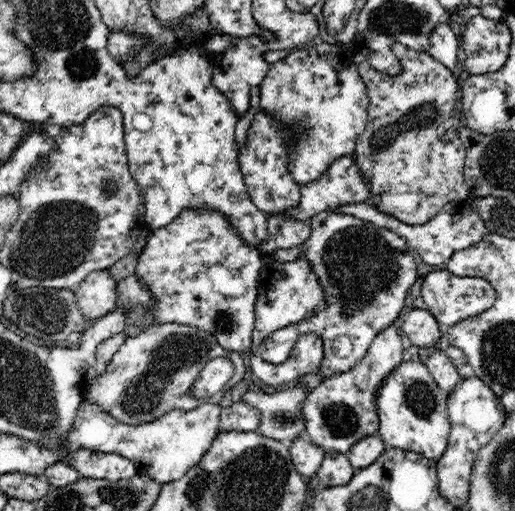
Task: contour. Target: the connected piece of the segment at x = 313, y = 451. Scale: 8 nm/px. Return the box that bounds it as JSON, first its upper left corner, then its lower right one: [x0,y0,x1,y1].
[289,436,325,478]

